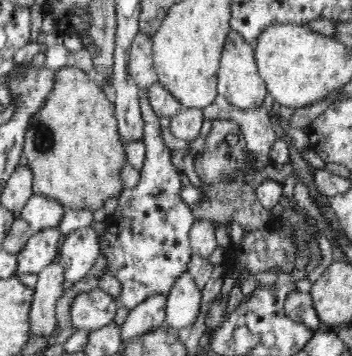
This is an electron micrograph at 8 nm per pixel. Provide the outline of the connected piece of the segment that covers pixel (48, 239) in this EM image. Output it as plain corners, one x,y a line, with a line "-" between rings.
44,228
28,240
17,254
16,274
38,274
50,263
58,261
62,235
56,228

